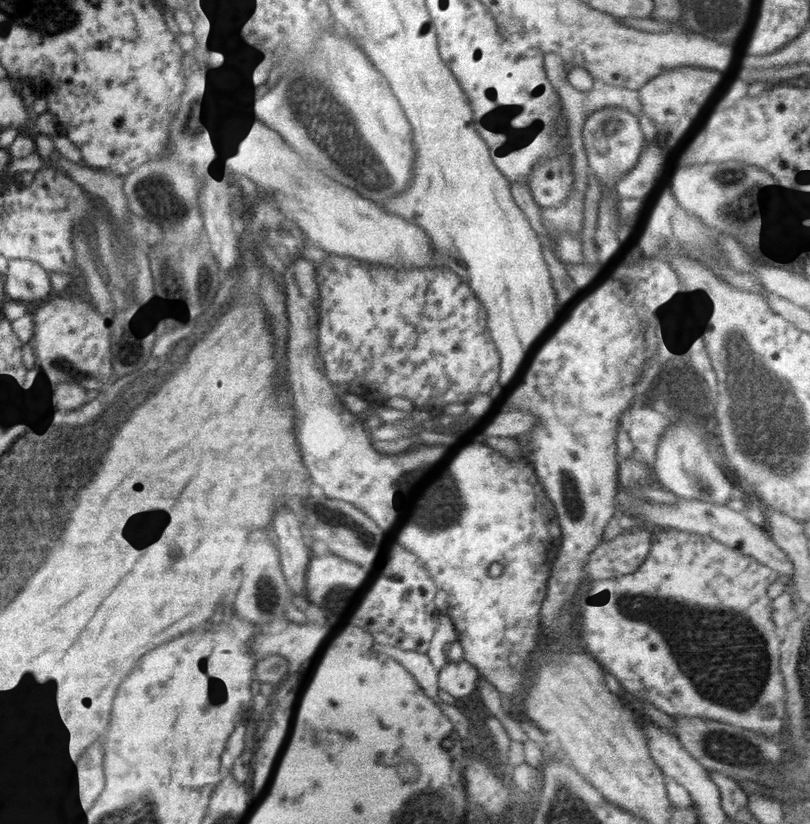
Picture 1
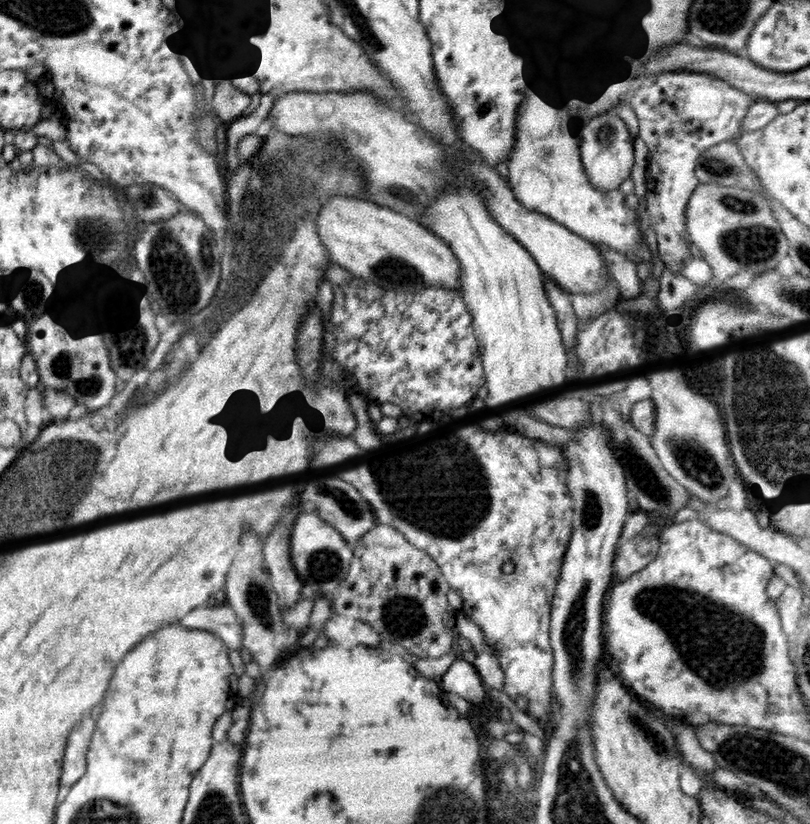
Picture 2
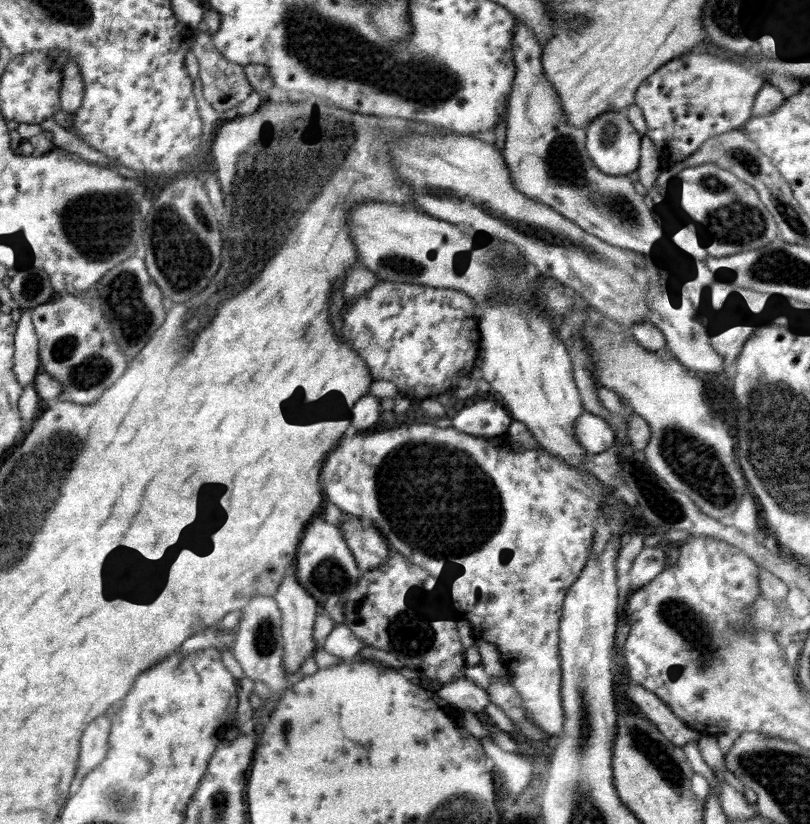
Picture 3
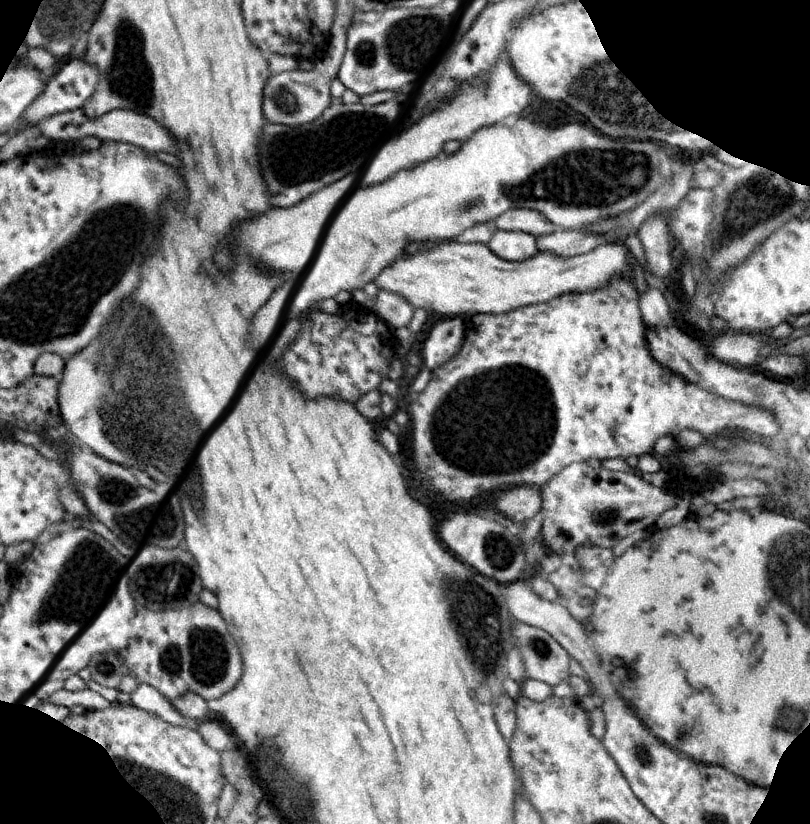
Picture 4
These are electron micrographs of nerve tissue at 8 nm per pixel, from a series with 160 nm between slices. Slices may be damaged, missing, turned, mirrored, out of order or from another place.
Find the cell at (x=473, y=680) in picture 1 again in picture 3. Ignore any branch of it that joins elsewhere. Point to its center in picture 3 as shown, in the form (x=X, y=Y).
(x=463, y=694)

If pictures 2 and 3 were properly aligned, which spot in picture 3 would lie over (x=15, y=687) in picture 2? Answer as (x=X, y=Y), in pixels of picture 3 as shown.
(x=18, y=698)

